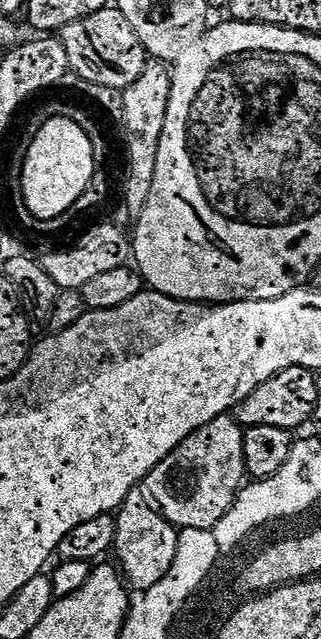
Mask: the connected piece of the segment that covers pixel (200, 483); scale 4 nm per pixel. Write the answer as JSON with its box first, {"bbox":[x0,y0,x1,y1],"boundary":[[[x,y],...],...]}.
{"bbox":[144,416,247,531],"boundary":[[[223,416],[212,420],[204,428],[200,428],[188,440],[180,444],[168,458],[147,476],[144,486],[158,511],[166,517],[166,521],[179,531],[212,530],[225,514],[234,507],[239,490],[247,481],[246,461],[244,460],[243,427],[233,417]]]}

